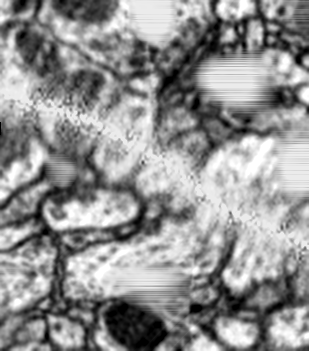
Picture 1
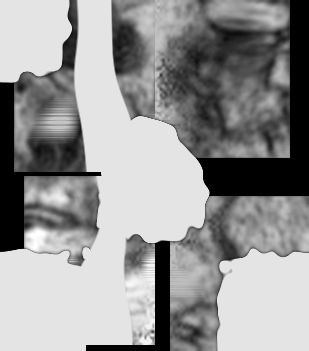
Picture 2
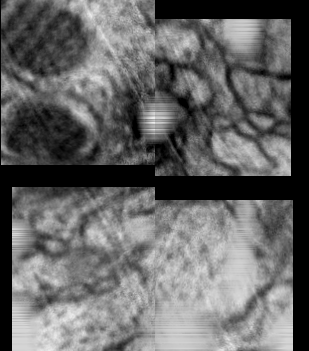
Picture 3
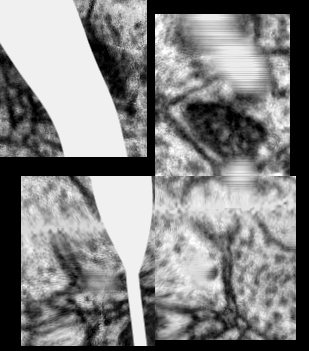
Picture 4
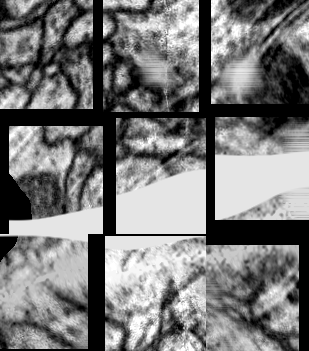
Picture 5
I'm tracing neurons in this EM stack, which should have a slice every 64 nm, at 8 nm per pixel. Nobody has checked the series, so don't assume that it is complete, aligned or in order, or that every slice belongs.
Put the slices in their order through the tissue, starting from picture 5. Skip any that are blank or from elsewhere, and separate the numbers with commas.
5, 3, 2, 4, 1

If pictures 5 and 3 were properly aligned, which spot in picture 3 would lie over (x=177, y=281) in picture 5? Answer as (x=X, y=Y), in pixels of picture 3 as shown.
(x=152, y=270)

